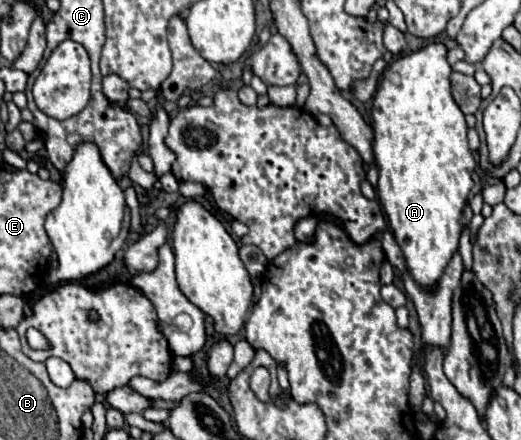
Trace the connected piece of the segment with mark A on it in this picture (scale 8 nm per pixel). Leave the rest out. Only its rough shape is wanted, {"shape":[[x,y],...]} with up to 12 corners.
{"shape":[[448,48],[382,72],[376,192],[436,284],[474,184]]}

